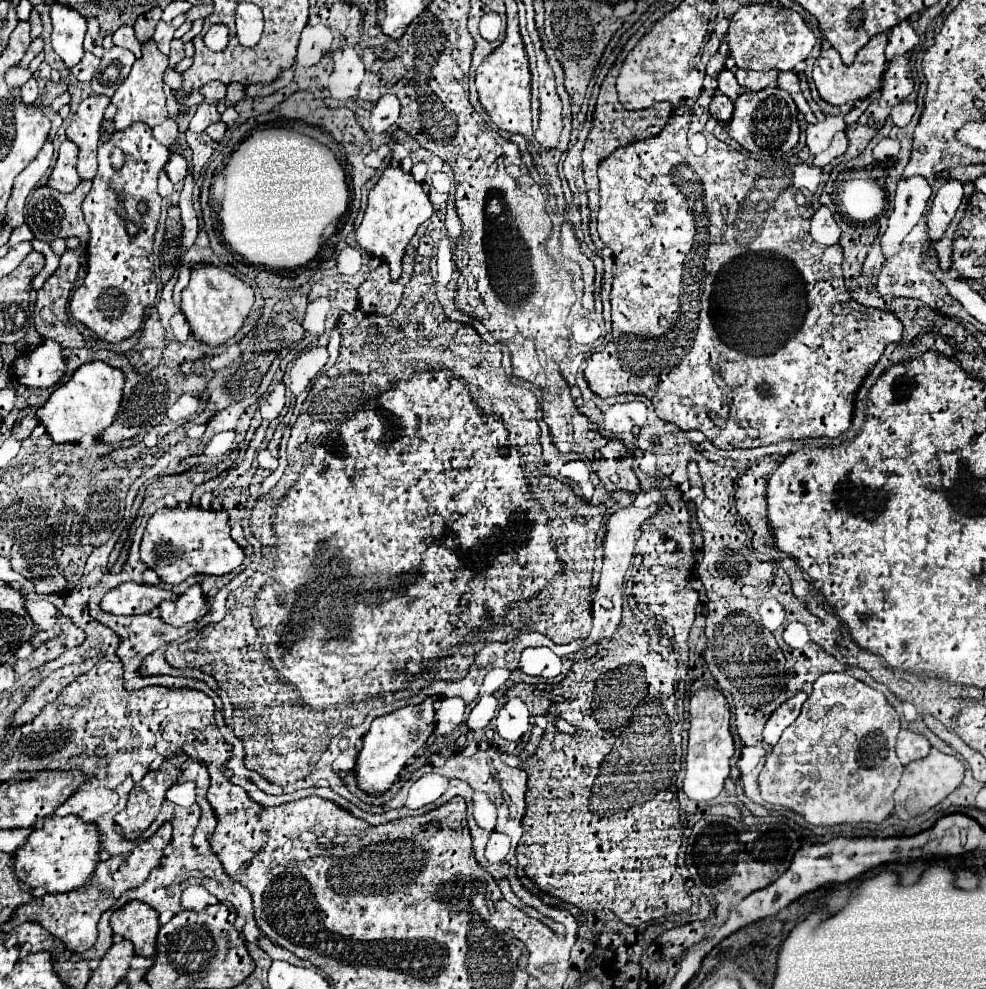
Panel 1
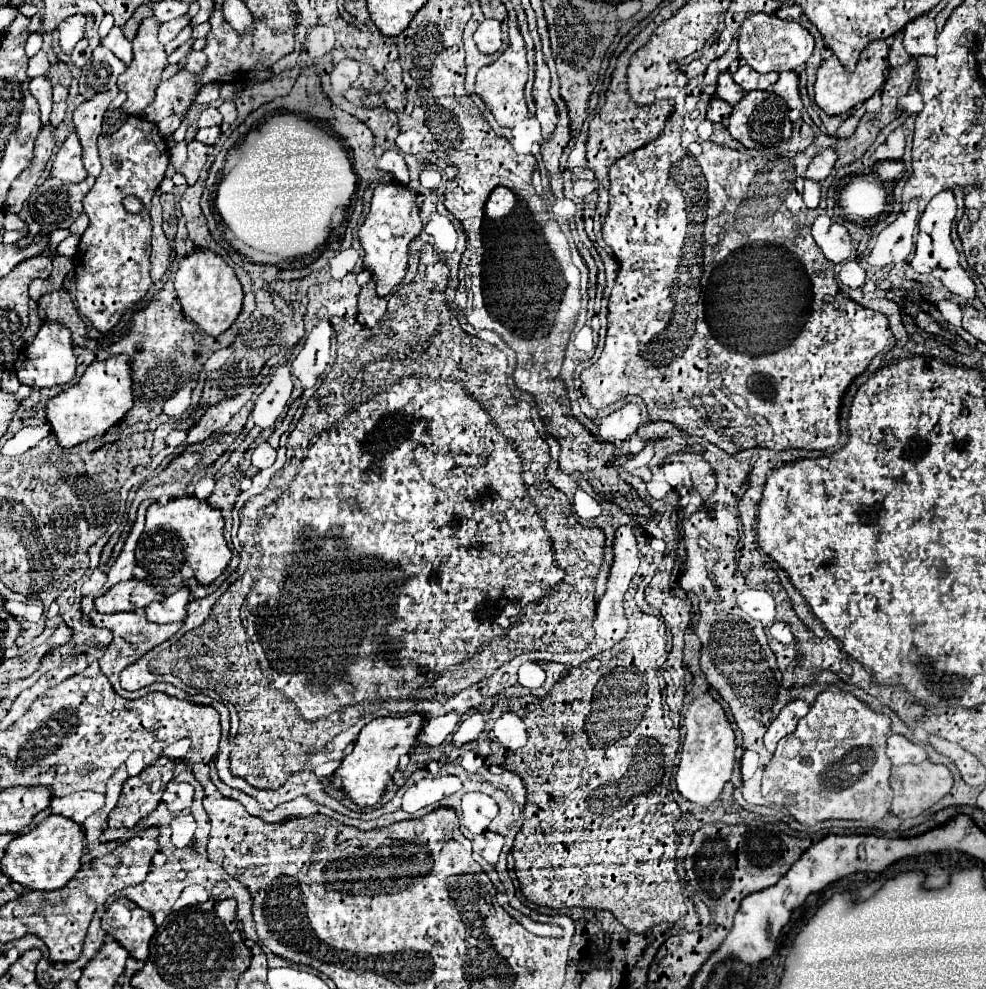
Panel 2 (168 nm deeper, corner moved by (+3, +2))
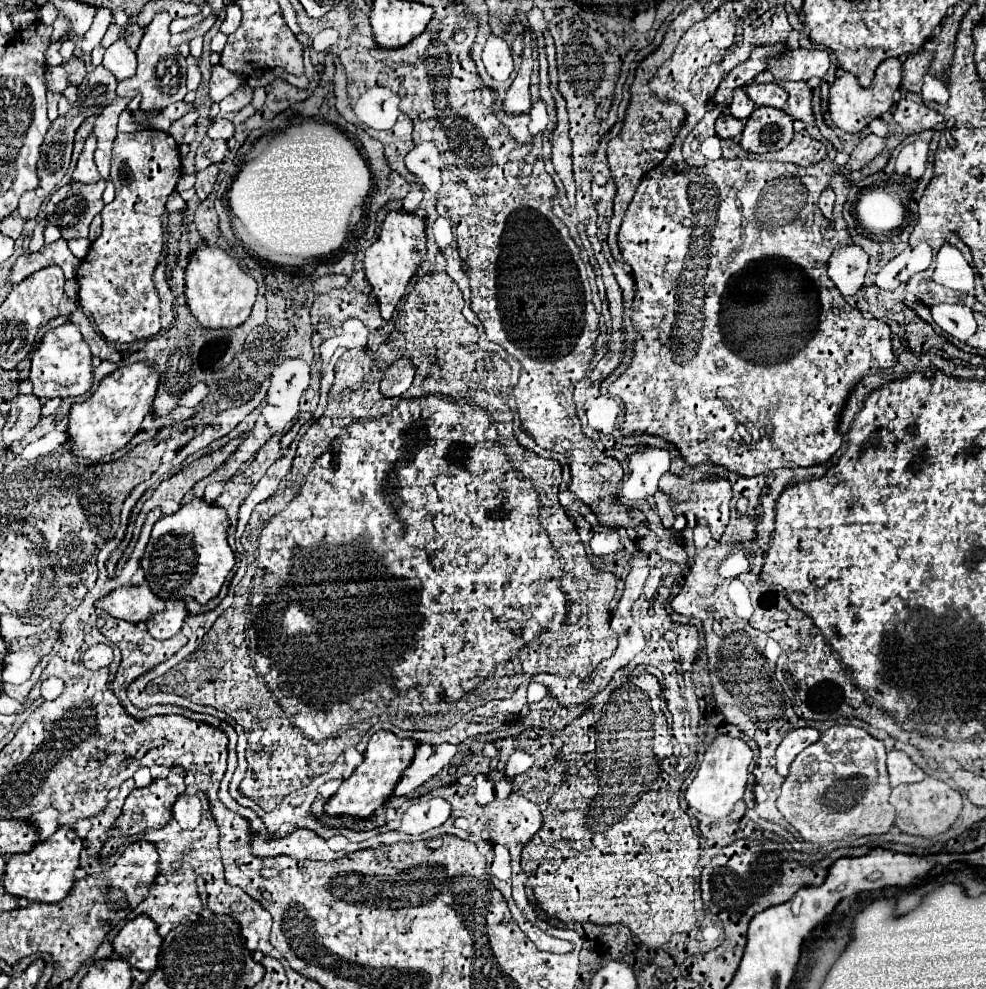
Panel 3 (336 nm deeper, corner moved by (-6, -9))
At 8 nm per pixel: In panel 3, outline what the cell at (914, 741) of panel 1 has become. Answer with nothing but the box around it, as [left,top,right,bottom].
[888,751,926,787]

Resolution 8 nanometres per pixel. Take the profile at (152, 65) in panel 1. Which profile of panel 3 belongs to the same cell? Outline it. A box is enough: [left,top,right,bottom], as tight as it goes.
[116,13,186,111]

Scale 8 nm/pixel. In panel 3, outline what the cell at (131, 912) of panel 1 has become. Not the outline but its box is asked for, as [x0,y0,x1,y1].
[114,915,162,973]

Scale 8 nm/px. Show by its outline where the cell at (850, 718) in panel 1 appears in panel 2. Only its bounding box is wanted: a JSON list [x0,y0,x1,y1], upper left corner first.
[763,686,891,826]

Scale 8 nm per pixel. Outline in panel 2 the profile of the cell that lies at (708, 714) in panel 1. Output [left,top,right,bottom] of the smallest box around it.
[675,694,737,806]

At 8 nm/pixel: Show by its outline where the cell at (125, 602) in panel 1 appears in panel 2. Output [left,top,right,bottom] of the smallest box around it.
[95,580,165,614]

